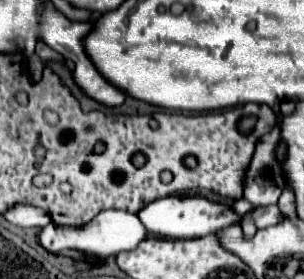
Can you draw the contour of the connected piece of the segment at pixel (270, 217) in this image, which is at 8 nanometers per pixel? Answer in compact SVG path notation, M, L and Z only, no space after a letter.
M268 205L268 207L254 207L250 213L246 213L252 221L254 221L254 225L256 225L256 229L264 229L264 227L270 227L270 225L274 225L276 221L280 221L282 219L282 213L278 211L278 207L276 205Z

